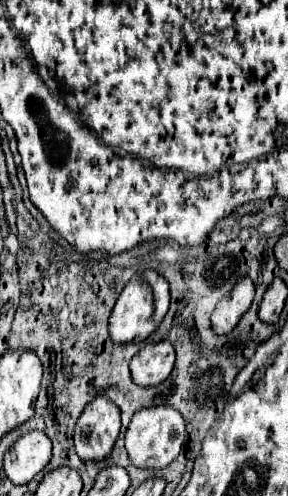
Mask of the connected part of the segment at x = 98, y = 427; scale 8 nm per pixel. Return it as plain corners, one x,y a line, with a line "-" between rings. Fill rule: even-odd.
98,396
82,412
76,432
74,448
84,462
102,462
110,456
120,434
120,410
104,396

